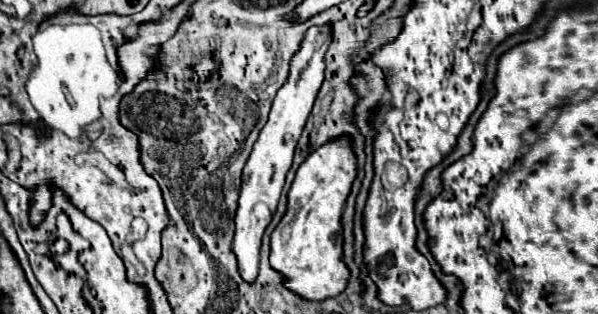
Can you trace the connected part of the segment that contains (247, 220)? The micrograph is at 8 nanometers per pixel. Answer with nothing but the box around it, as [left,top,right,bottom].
[231,24,331,284]

